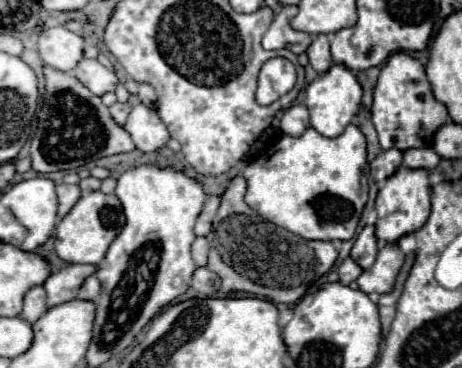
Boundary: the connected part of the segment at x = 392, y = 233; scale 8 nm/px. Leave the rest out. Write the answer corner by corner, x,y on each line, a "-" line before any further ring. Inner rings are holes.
399,167
391,177
387,177
385,185
381,187
377,201
377,225
375,235
379,241
397,241
401,235
413,233
427,221
431,215
431,185
429,185
429,173
427,169
409,169

